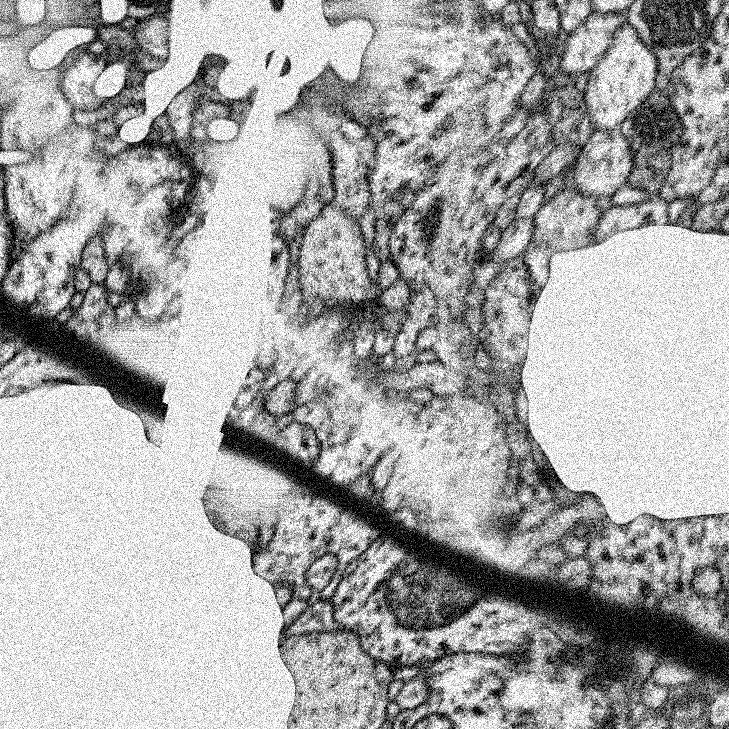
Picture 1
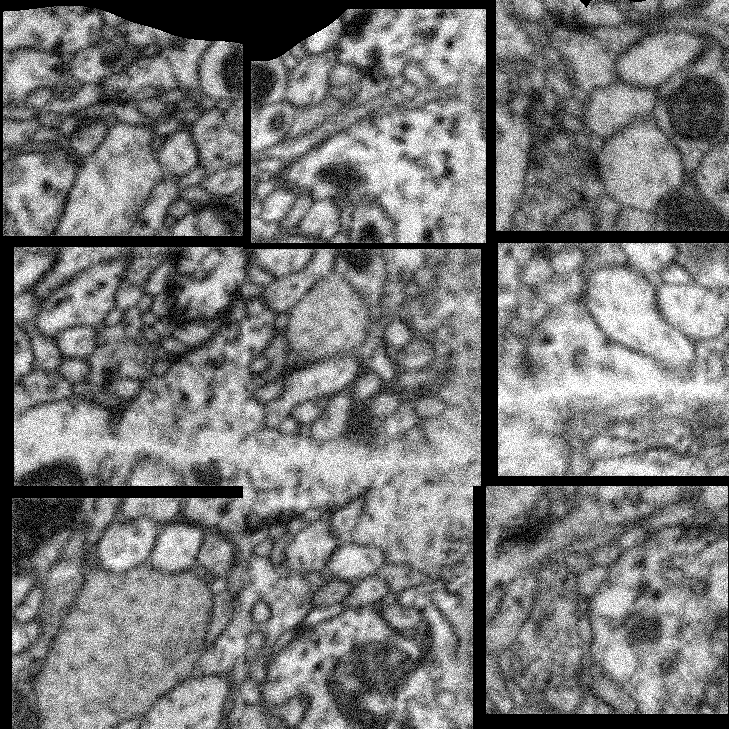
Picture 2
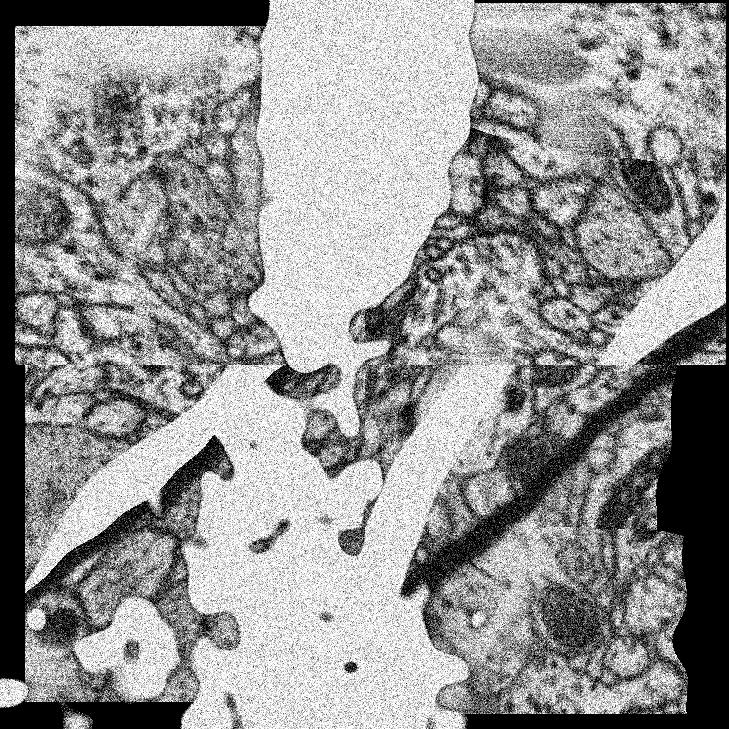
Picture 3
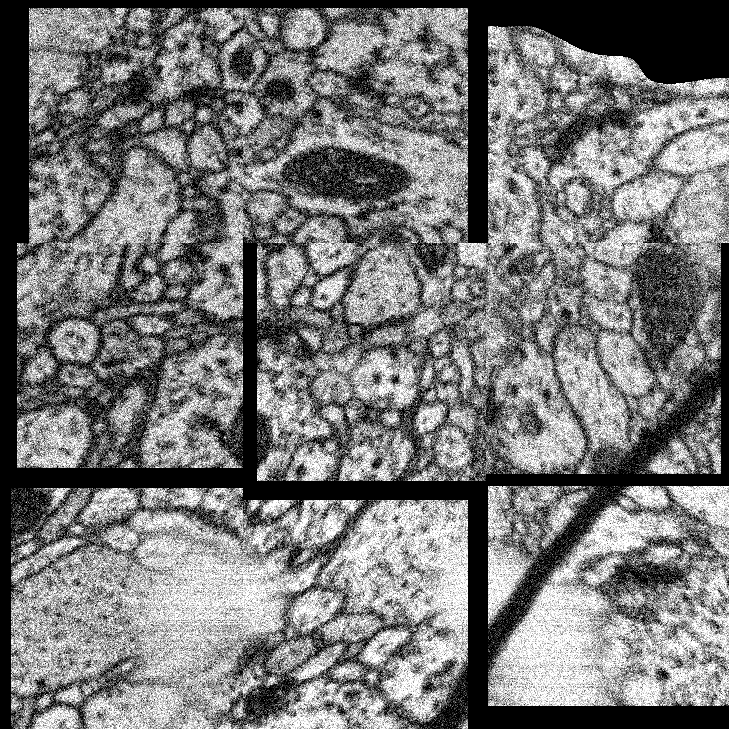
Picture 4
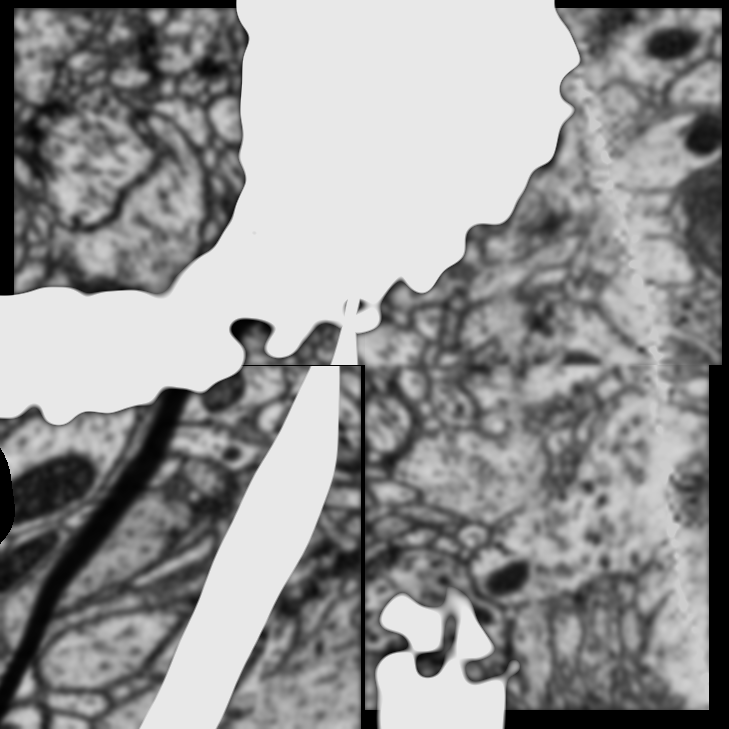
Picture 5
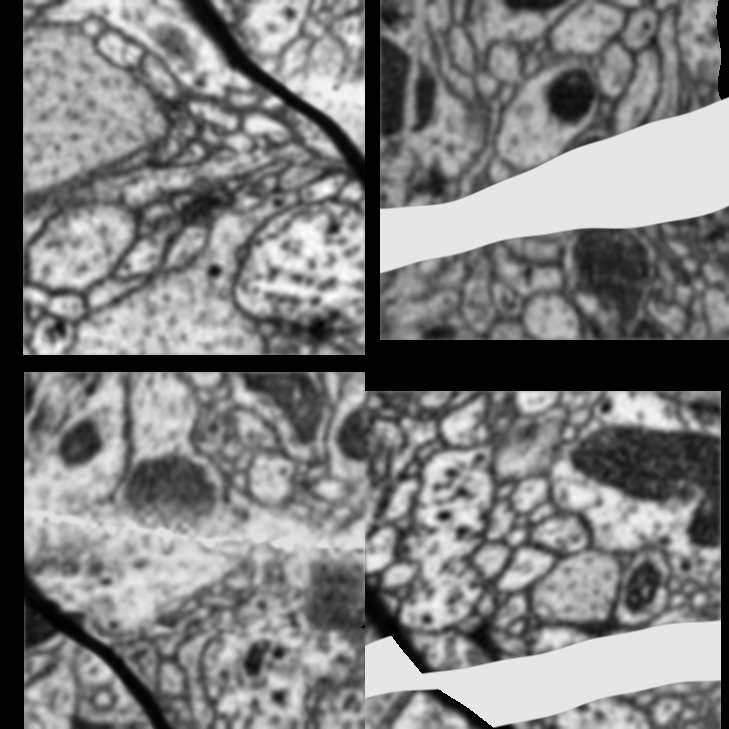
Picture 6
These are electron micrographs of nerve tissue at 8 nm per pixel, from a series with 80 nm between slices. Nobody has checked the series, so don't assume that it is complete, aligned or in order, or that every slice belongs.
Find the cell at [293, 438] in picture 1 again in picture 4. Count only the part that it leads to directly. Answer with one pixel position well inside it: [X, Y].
[309, 466]

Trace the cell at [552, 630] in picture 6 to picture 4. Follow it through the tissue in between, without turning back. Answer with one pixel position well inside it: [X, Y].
[386, 377]

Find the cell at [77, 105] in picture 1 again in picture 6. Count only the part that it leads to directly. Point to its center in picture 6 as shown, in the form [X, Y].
[465, 427]

